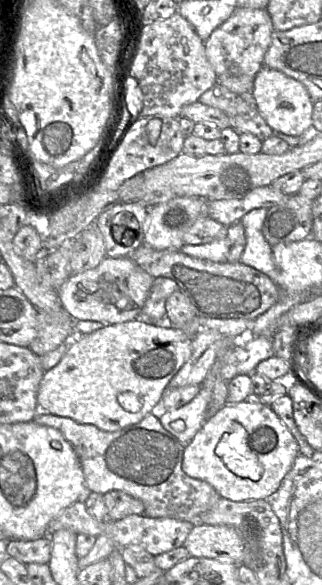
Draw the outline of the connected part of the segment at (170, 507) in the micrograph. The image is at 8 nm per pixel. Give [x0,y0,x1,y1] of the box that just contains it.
[34,412,221,524]

